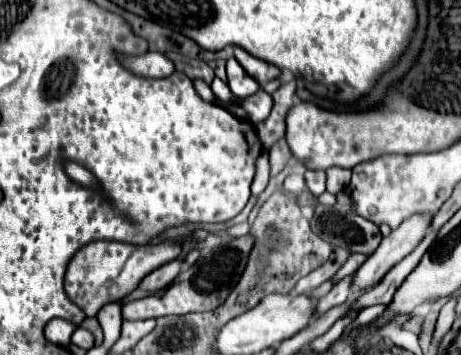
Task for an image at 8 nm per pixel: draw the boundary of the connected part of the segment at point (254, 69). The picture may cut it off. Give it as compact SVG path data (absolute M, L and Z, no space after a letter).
M233 47L233 55L235 55L235 59L239 61L239 65L241 65L255 81L259 81L259 83L273 81L273 79L277 79L277 77L281 75L281 71L279 71L275 65L265 63L265 61L261 61L261 59L255 59L253 55L249 55L249 53L247 53L245 49L241 49L241 47Z

